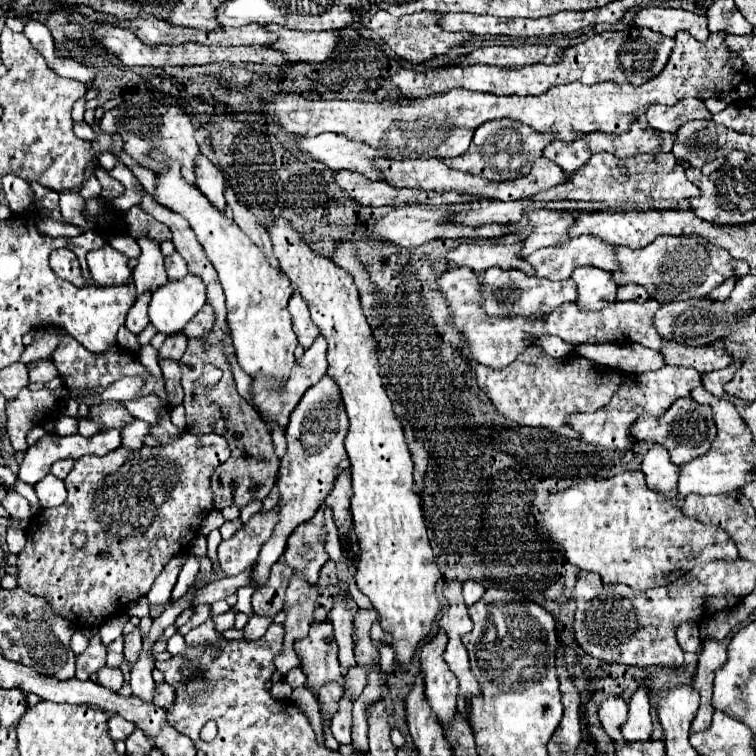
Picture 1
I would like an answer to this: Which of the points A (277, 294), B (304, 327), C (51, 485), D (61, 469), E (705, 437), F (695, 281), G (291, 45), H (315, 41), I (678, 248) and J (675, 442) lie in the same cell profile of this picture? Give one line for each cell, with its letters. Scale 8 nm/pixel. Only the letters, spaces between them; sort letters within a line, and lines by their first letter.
A
B
C
D
E J
F I
G H

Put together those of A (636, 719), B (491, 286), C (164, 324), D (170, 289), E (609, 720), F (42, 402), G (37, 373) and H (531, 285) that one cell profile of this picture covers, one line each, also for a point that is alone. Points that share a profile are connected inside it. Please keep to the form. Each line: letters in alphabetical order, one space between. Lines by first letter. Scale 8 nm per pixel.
A
B H
C D
E
F
G

